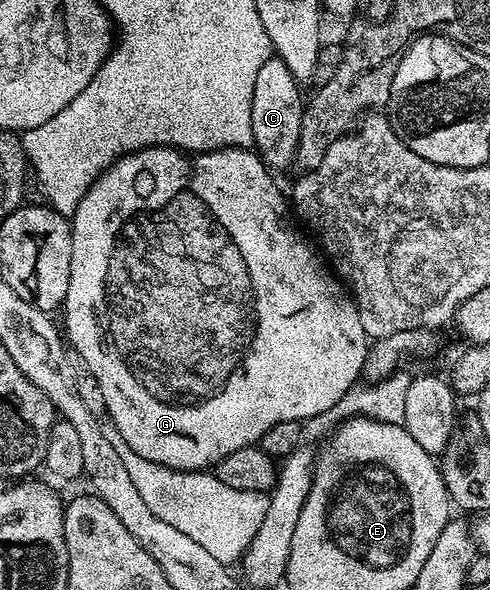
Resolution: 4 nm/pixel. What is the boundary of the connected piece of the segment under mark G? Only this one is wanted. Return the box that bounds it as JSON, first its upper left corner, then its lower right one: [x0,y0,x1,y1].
[63,148,371,472]

